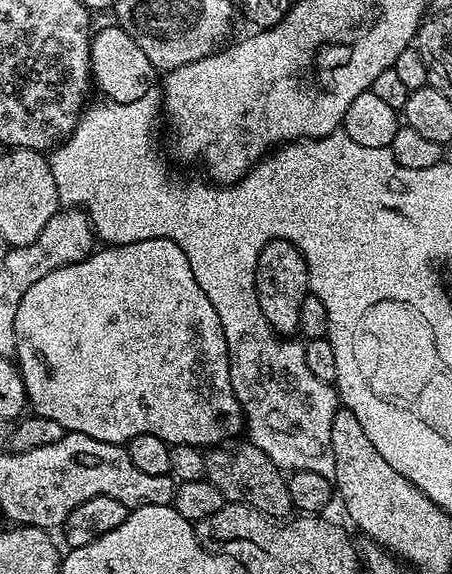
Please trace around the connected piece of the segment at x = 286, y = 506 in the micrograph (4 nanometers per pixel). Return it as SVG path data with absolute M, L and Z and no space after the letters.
M251 442L233 444L230 448L213 446L205 452L205 479L219 490L231 504L246 504L260 512L266 512L274 518L284 517L285 511L293 508L289 497L289 486L282 469L278 468L263 450L256 448Z

